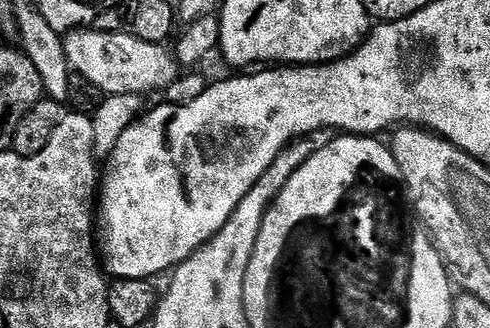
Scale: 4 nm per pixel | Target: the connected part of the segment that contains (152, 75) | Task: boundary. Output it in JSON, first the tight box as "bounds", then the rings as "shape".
{"bounds":[64,28,180,96],"shape":[[[83,28],[81,30],[71,30],[69,34],[65,35],[64,41],[69,69],[75,74],[92,80],[92,84],[96,84],[96,88],[100,88],[108,96],[112,94],[149,96],[153,90],[165,91],[167,86],[173,84],[180,77],[180,63],[171,51],[169,54],[165,50],[167,48],[165,45],[156,42],[145,42],[129,32],[109,34],[93,28]]]}

